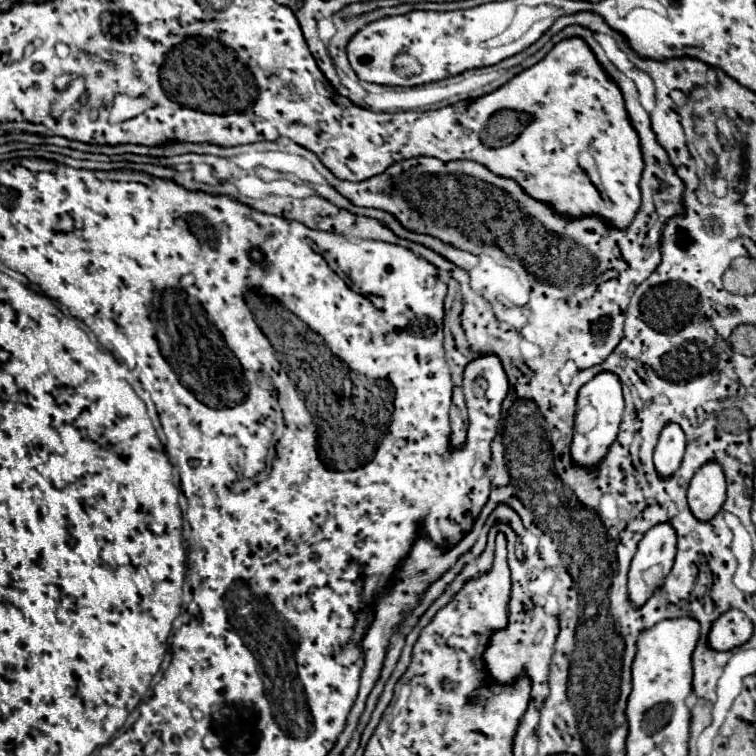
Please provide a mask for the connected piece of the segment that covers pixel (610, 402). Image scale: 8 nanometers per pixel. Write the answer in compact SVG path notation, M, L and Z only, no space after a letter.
M600 372L590 382L586 382L578 392L576 404L576 426L574 426L574 440L572 440L572 460L576 464L594 466L598 464L610 444L616 440L618 426L624 412L624 398L622 398L622 384L614 372Z

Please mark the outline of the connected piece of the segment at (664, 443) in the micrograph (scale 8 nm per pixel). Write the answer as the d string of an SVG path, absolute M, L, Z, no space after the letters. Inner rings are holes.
M668 422L660 432L660 440L654 450L654 466L660 472L660 476L666 478L680 468L680 462L684 456L684 444L686 444L686 438L680 424Z

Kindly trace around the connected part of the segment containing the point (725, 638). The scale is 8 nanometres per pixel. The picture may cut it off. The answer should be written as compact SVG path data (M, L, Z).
M728 610L716 620L716 624L712 624L708 644L710 644L710 648L728 652L728 650L734 650L734 648L746 644L750 640L752 632L754 632L754 626L744 612Z

